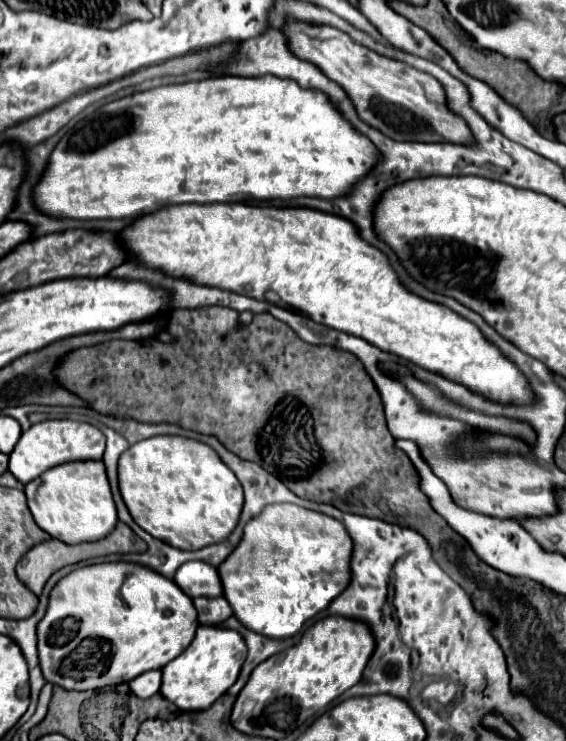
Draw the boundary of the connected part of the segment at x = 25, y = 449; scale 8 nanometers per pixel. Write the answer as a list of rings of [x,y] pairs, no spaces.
[[[52,419],[52,421],[42,421],[32,425],[28,431],[22,433],[20,441],[16,443],[14,451],[10,453],[10,463],[8,471],[20,481],[20,483],[30,483],[44,471],[70,463],[70,461],[98,461],[102,459],[104,453],[104,443],[106,437],[102,431],[94,425],[88,423],[76,423],[70,419]]]

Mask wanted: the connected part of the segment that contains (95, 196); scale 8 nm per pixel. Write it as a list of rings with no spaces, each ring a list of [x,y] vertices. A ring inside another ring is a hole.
[[[208,77],[202,81],[190,81],[180,85],[156,87],[150,91],[134,93],[116,101],[102,105],[98,111],[78,121],[54,147],[50,153],[50,161],[42,173],[42,179],[32,189],[32,203],[38,211],[54,217],[54,219],[124,219],[124,217],[140,217],[154,213],[168,205],[180,203],[232,203],[232,201],[252,201],[252,199],[294,199],[294,197],[340,197],[352,189],[364,173],[368,173],[370,165],[376,163],[376,149],[368,143],[366,137],[360,137],[352,131],[352,125],[340,117],[328,105],[328,97],[324,93],[312,93],[312,89],[300,89],[294,81],[284,81],[278,77]]]

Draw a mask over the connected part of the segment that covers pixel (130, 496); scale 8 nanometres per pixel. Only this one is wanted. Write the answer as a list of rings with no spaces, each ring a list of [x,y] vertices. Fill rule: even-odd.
[[[162,435],[138,441],[130,445],[118,459],[118,483],[120,495],[132,515],[132,519],[154,539],[170,543],[182,551],[196,551],[204,545],[220,543],[228,539],[232,529],[240,519],[240,505],[244,503],[244,495],[236,475],[216,457],[214,449],[178,435]]]

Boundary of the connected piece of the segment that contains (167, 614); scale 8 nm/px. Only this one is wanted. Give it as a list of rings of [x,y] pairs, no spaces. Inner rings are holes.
[[[96,563],[74,569],[56,583],[44,619],[38,623],[38,653],[46,681],[72,691],[100,689],[132,681],[134,677],[162,669],[178,657],[198,629],[192,599],[172,581],[140,563]]]

